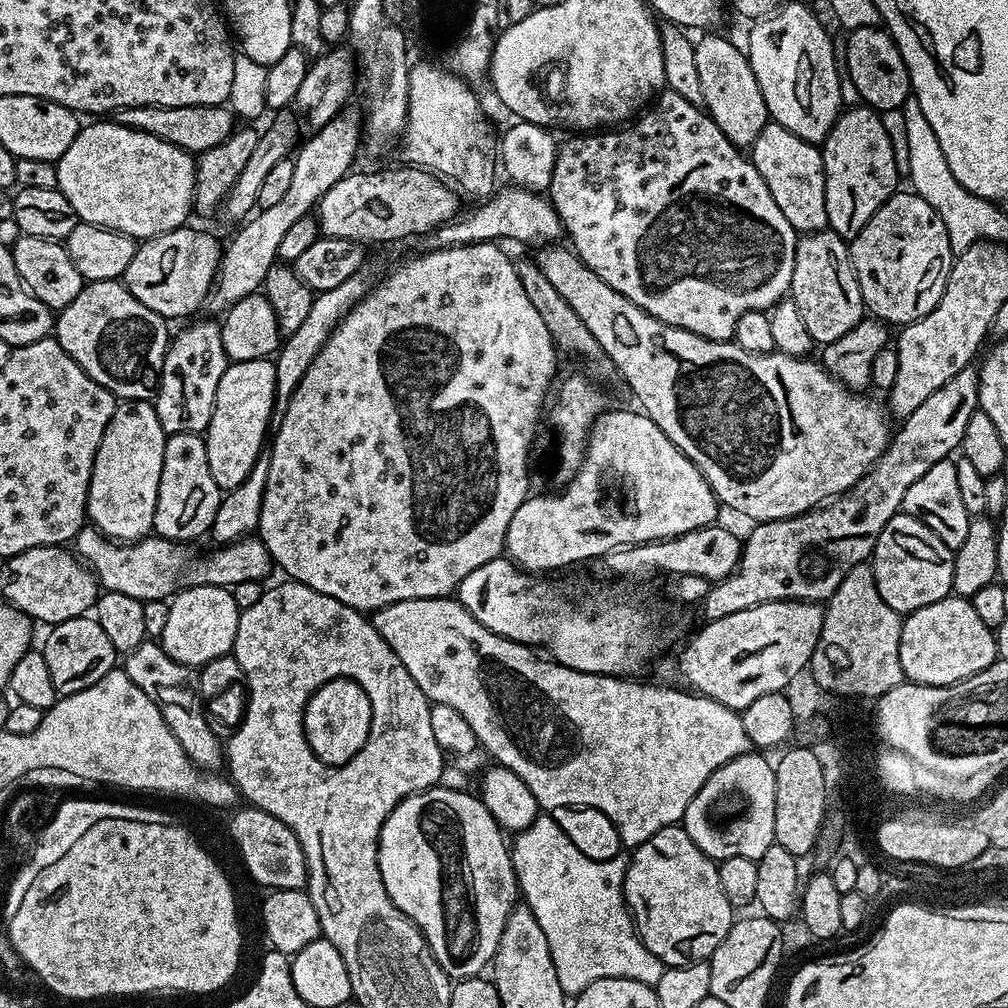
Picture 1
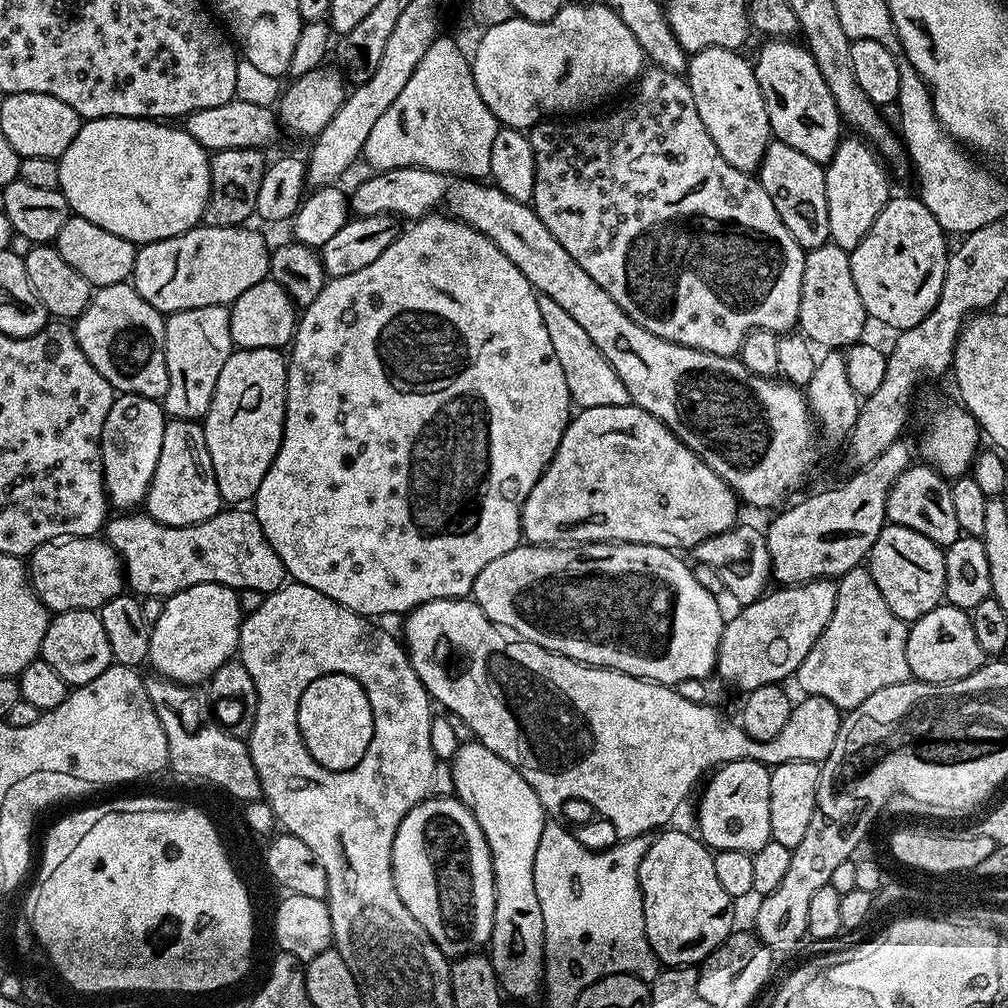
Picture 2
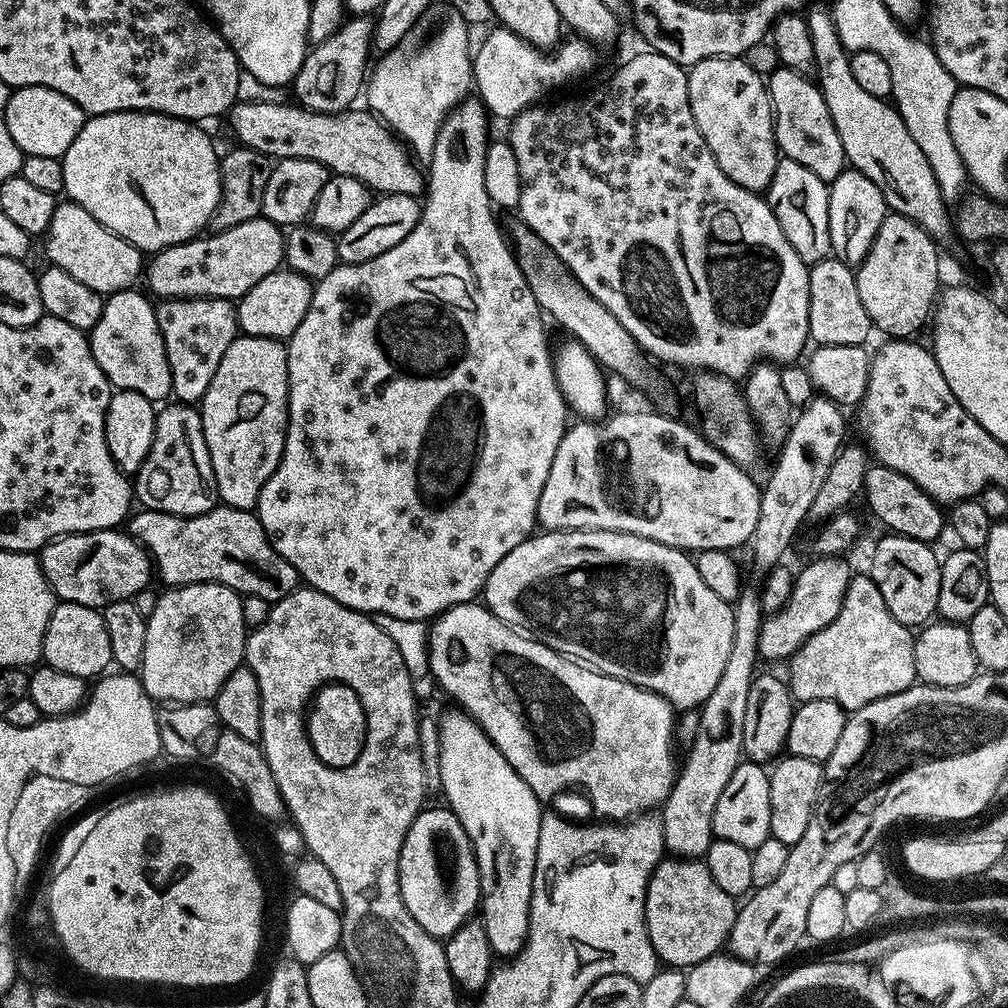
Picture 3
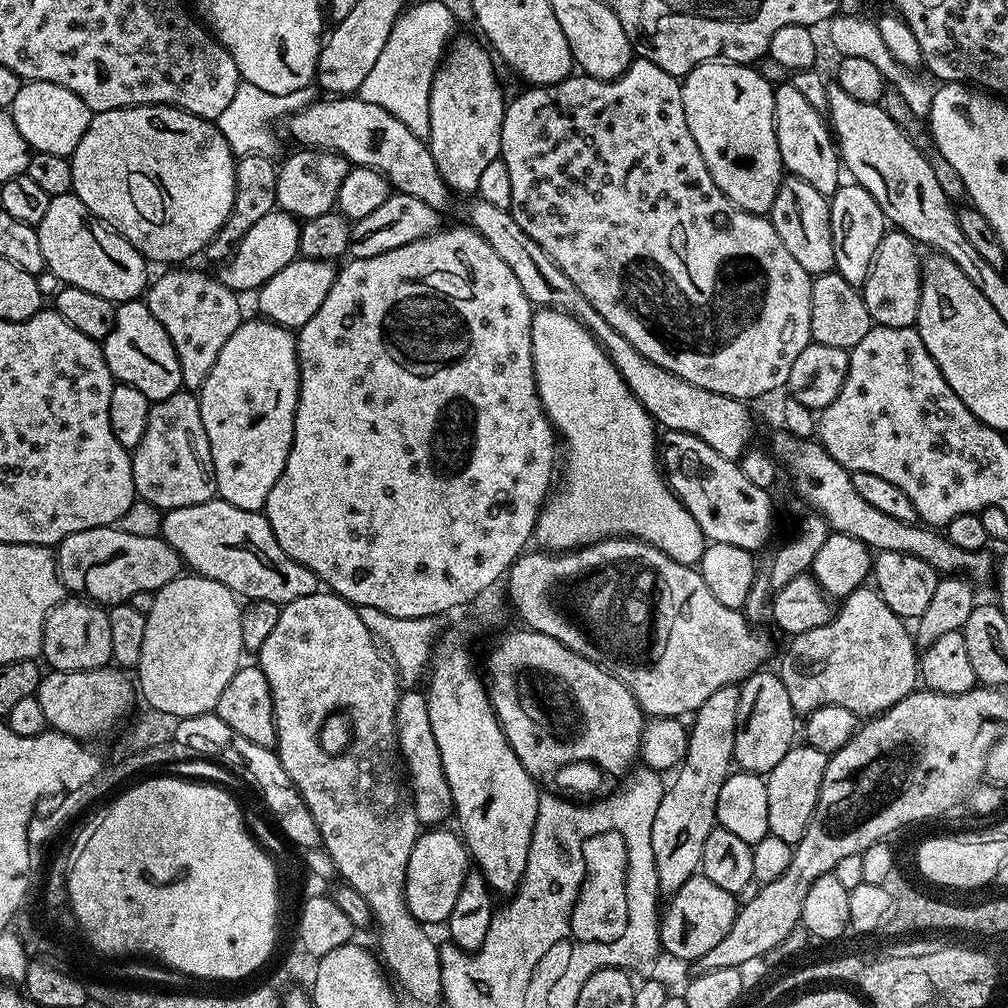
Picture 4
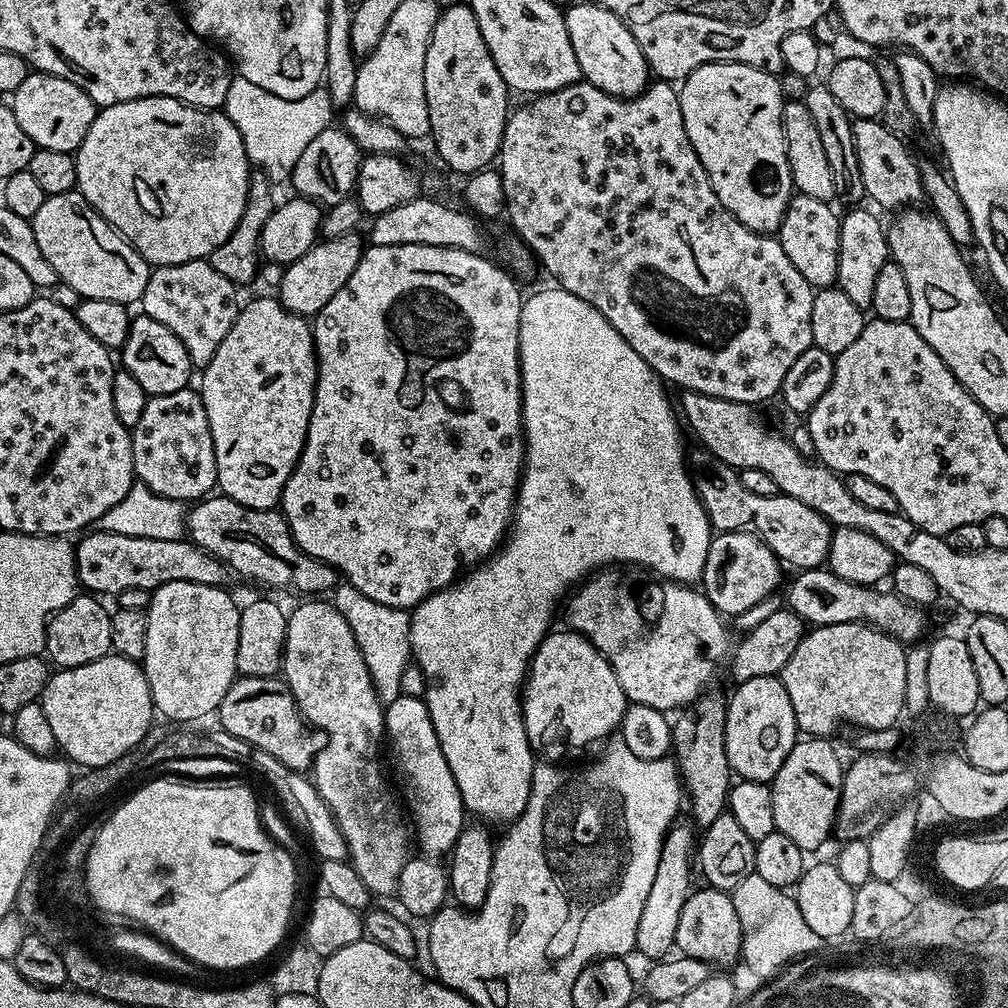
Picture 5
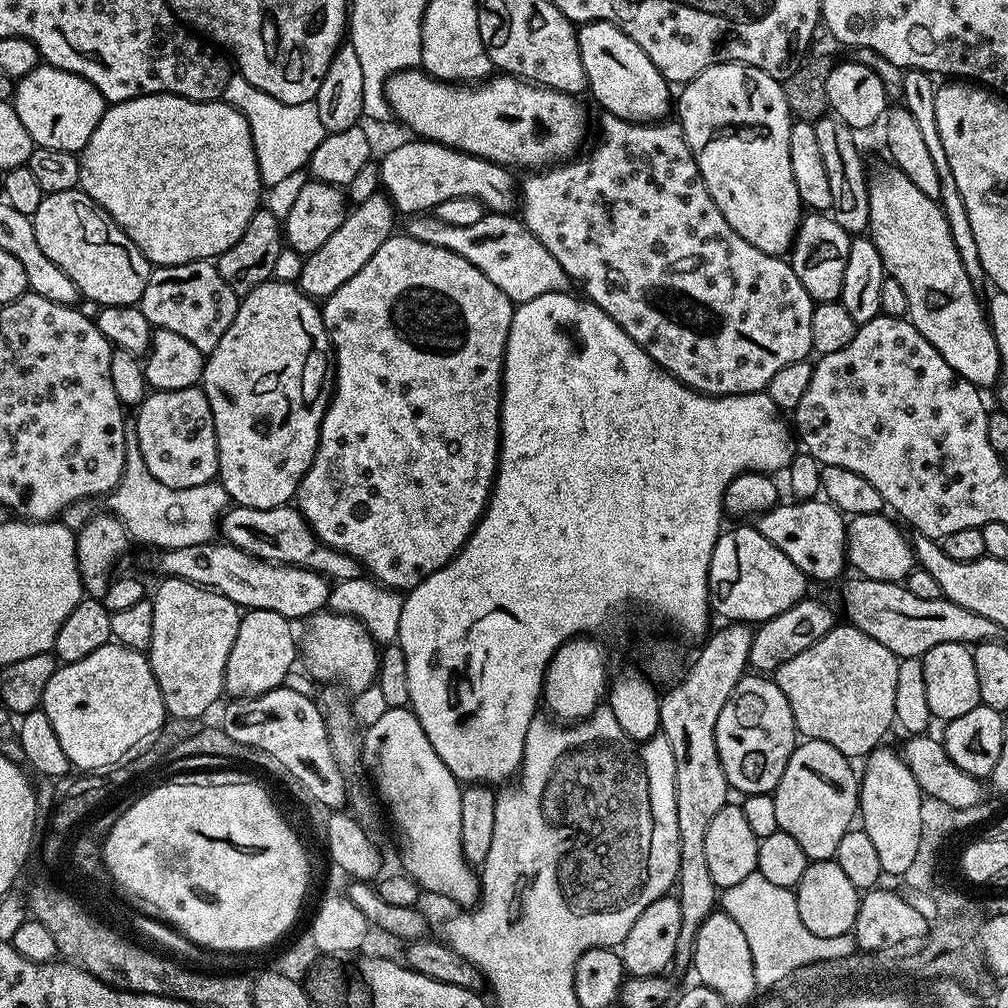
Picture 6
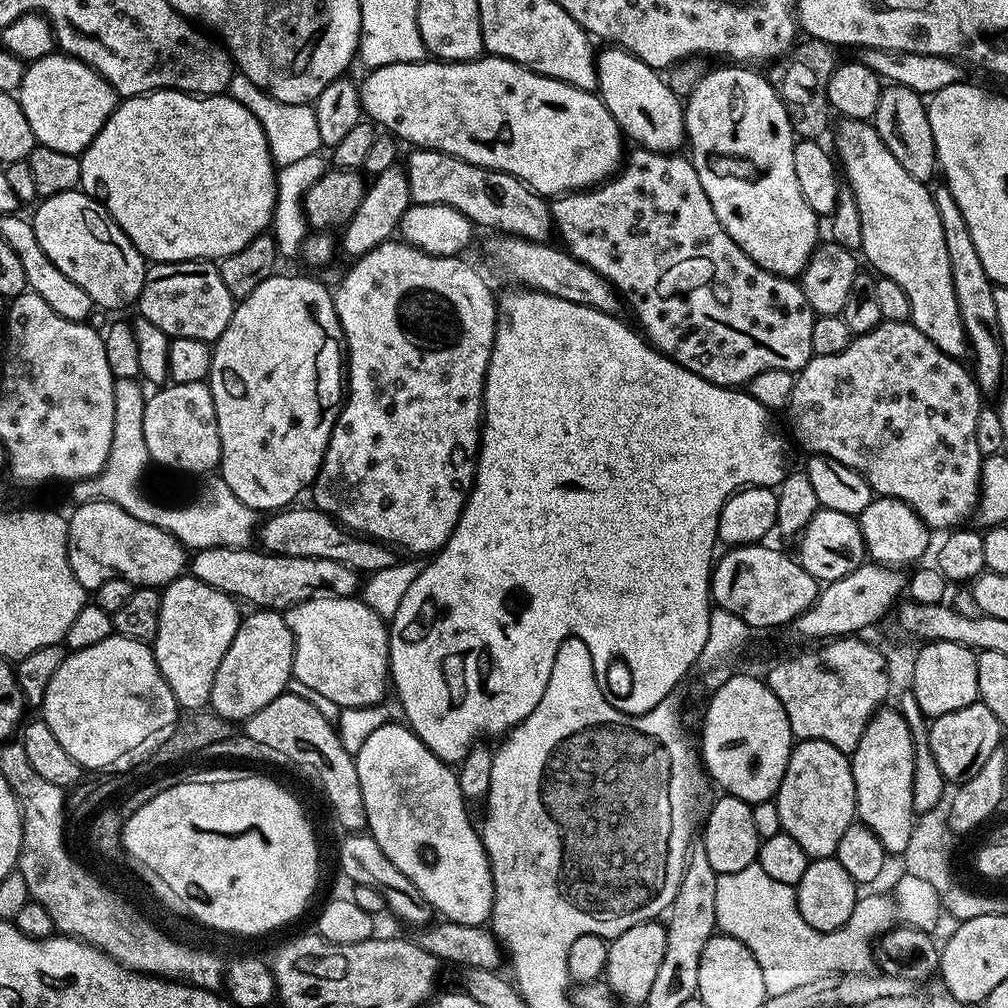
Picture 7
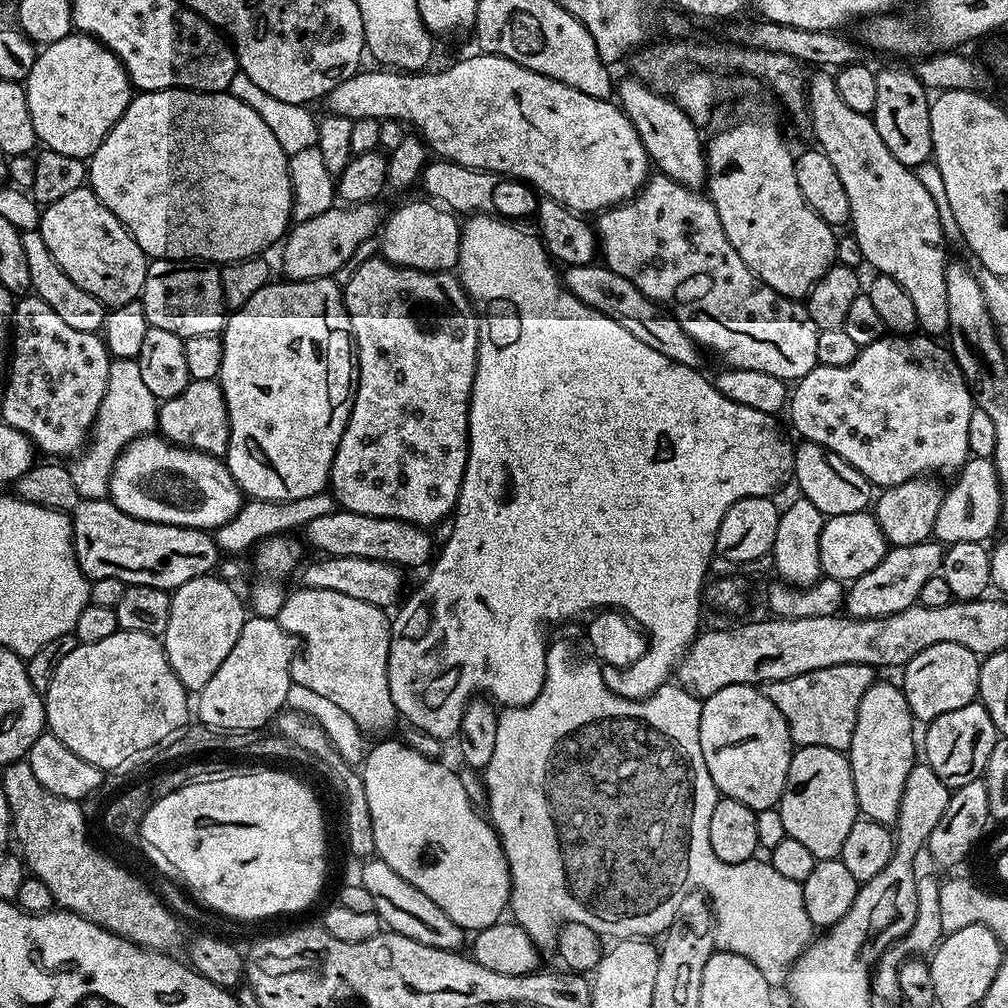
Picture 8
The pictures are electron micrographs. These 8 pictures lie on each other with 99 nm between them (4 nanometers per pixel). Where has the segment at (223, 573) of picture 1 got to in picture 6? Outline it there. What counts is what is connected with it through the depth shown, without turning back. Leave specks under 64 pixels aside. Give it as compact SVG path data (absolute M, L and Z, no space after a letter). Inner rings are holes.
M295 506L279 508L241 508L229 507L220 517L219 535L238 550L246 550L246 554L269 560L271 564L293 564L314 570L337 582L354 579L362 575L360 561L342 550L334 550L334 546L326 546L314 534L314 530L306 522L306 518Z

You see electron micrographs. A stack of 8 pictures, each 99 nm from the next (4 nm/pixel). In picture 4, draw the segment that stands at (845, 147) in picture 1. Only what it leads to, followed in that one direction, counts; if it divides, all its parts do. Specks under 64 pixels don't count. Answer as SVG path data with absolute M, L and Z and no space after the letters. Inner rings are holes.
M855 182L841 183L836 193L830 197L828 206L830 214L830 234L834 242L835 272L842 274L846 282L863 286L870 274L878 242L882 242L886 231L886 221L878 202L861 184Z

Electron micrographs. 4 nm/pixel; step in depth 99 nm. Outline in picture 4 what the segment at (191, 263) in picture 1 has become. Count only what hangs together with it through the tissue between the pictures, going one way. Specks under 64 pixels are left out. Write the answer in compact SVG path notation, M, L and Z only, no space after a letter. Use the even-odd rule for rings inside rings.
M274 210L265 214L255 226L246 230L246 238L238 242L235 252L221 267L225 268L218 272L218 279L235 293L250 288L258 290L270 278L274 278L274 274L278 274L282 266L290 266L290 262L300 256L300 226L301 221L288 212Z

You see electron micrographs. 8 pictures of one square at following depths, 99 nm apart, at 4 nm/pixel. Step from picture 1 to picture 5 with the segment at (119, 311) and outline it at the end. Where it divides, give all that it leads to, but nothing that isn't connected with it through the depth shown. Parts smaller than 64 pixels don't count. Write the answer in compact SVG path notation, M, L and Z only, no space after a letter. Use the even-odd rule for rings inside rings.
M143 314L132 316L132 325L122 349L124 355L123 371L134 374L134 379L142 385L142 390L149 396L174 394L174 390L189 387L194 365L190 354L186 354L186 346L162 326L162 322L154 322L154 318Z

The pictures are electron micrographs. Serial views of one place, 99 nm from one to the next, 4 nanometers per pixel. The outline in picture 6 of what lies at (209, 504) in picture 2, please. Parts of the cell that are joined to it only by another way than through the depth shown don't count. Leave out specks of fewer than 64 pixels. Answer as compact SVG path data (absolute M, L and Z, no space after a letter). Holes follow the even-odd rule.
M203 387L186 390L149 391L135 409L134 431L146 470L158 482L175 488L189 488L211 484L220 471L218 442L210 402Z

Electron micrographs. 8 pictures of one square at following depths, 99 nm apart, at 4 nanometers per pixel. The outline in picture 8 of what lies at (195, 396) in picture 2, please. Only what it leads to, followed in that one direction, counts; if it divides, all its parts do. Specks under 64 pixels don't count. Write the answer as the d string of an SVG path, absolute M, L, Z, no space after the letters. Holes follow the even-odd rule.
M152 260L146 274L142 303L149 325L158 330L170 330L170 334L178 334L185 340L223 333L226 309L220 268L211 262Z

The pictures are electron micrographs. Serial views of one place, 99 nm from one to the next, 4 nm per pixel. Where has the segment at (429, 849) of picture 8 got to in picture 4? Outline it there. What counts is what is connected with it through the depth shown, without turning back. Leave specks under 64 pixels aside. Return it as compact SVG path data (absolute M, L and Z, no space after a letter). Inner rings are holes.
M420 690L401 691L396 707L396 739L400 741L400 755L406 765L410 781L410 795L416 805L416 817L421 825L440 826L453 815L450 786L442 770L442 758L438 754L438 742L434 742L434 730L430 726L428 698Z

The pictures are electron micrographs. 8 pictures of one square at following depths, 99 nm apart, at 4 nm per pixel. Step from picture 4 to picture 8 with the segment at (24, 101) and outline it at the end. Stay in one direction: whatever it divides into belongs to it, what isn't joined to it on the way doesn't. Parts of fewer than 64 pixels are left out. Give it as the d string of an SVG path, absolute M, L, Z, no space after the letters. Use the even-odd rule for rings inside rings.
M73 34L39 49L34 70L26 81L30 118L34 122L36 139L44 148L70 154L70 158L87 161L102 146L106 134L122 118L126 106L132 101L134 89L128 72L114 53L101 44L95 36Z

